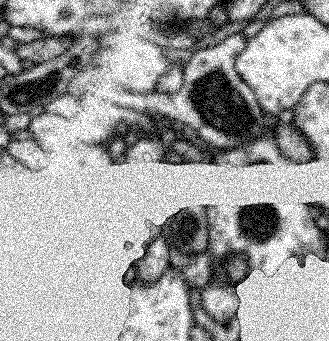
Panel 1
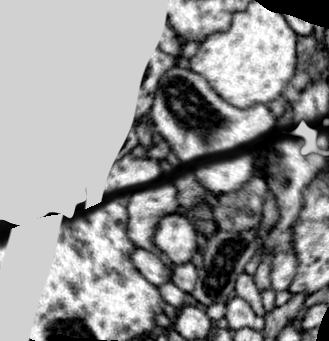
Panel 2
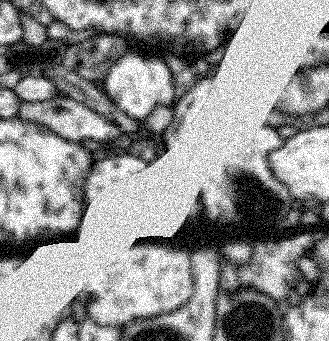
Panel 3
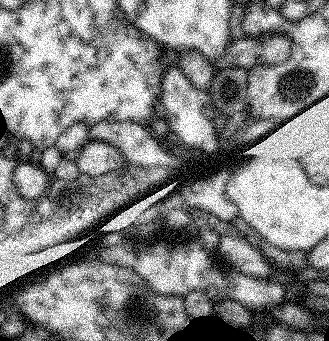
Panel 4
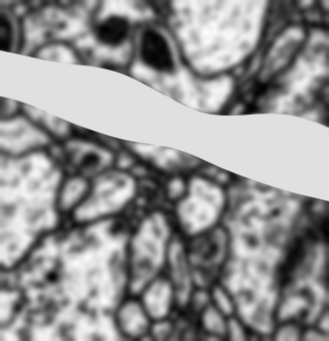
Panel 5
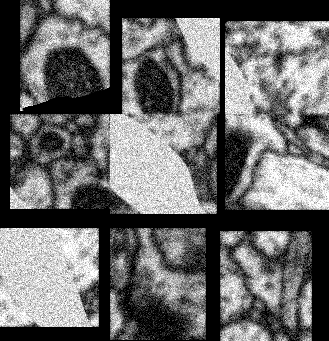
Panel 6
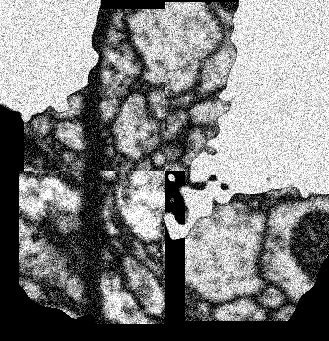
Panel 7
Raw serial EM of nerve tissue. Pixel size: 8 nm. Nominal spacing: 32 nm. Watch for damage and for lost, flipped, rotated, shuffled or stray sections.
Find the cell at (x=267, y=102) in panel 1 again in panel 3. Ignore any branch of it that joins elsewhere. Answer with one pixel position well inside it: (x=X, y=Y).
(x=321, y=163)

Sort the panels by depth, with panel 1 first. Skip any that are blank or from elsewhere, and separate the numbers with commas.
1, 4, 2, 6, 3, 7, 5

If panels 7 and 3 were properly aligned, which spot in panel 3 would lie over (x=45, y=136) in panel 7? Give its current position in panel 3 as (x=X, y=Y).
(x=19, y=73)

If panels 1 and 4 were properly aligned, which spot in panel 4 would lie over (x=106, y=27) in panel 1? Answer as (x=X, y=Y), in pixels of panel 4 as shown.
(x=114, y=267)

